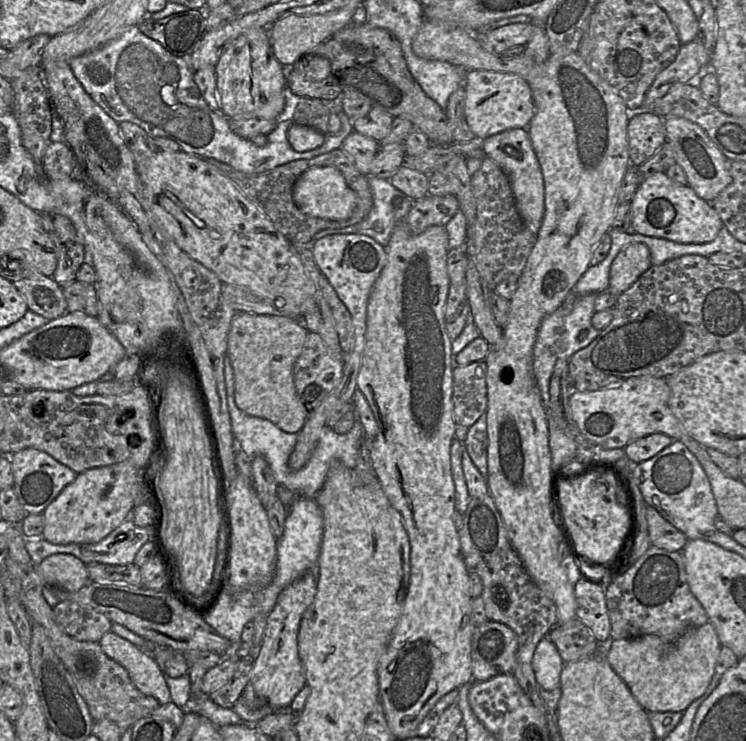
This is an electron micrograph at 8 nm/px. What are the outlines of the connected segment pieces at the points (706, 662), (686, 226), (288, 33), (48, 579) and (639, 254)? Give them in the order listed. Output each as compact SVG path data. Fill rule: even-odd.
M708 622L689 628L675 640L665 640L655 634L614 640L606 660L647 712L684 712L706 692L720 648L715 628Z
M665 173L646 178L630 201L632 228L635 233L664 238L682 244L704 244L713 241L723 222L708 201L700 198L688 185L671 180Z
M350 3L325 14L291 15L276 20L269 29L270 44L275 57L284 67L292 66L320 43L354 23L354 13L361 4L363 3Z
M57 553L45 558L37 572L47 586L70 593L79 591L90 580L88 565L72 554Z
M632 243L625 246L611 264L608 291L619 296L651 266L651 255L646 245Z

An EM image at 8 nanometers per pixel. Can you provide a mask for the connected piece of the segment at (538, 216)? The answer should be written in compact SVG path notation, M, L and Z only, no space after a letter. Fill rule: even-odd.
M508 129L481 140L480 144L484 156L495 161L506 173L523 223L537 235L545 213L544 179L527 129Z

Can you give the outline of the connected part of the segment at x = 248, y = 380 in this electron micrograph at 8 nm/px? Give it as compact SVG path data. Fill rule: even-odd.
M237 313L228 334L227 354L235 376L237 406L248 415L271 421L287 433L299 433L309 414L298 397L294 383L294 365L303 350L308 332L307 328L296 318Z

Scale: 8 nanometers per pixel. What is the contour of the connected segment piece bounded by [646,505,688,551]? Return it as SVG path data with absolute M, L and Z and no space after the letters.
M649 505L646 508L646 520L651 546L667 551L681 551L683 549L688 541L686 535Z

